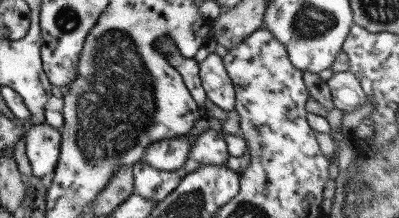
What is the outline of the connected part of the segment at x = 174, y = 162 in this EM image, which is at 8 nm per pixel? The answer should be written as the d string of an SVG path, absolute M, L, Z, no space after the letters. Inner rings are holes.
M183 134L152 143L144 149L141 160L161 171L179 169L191 151L190 139L189 134Z

